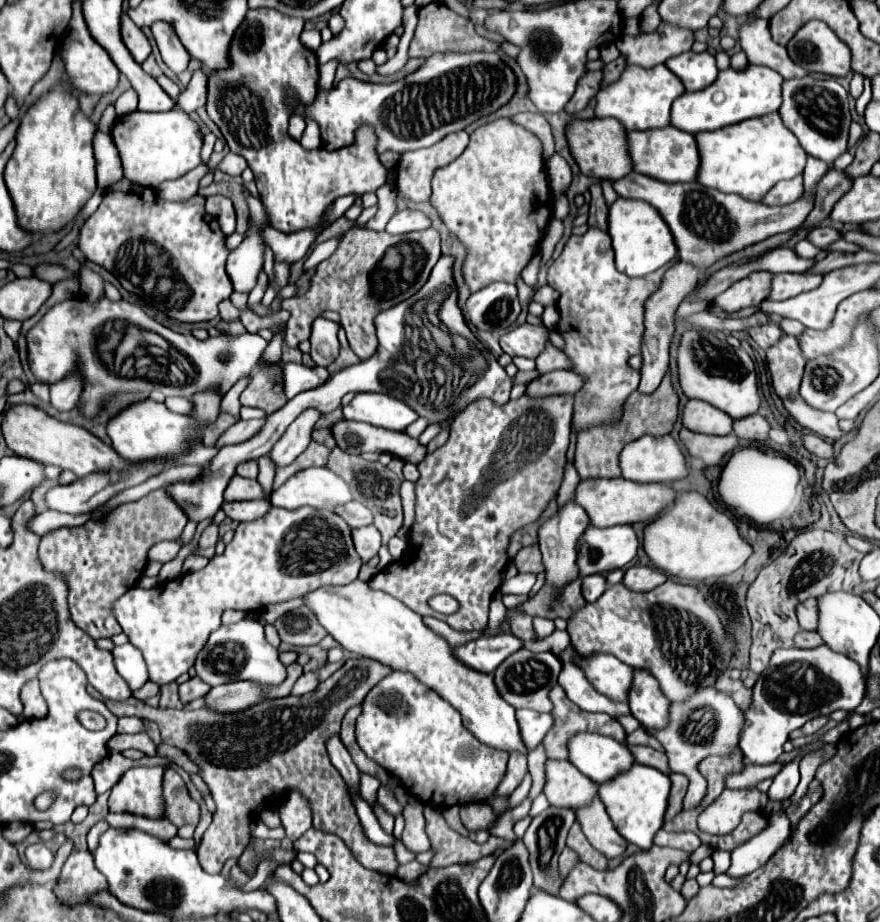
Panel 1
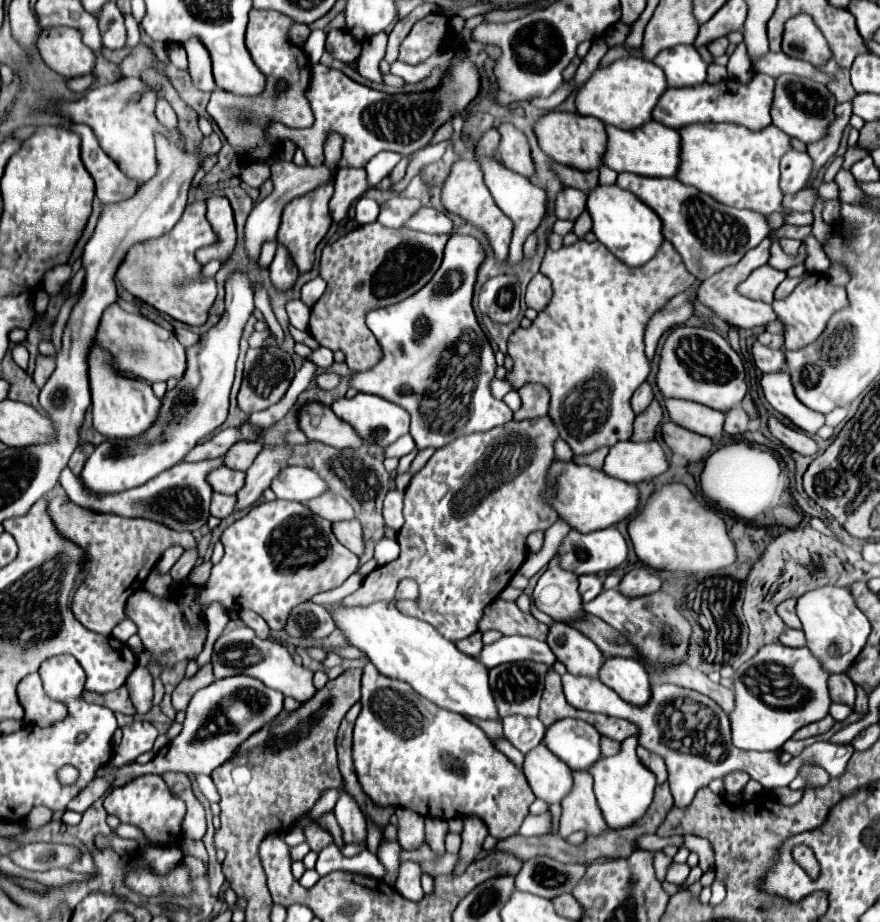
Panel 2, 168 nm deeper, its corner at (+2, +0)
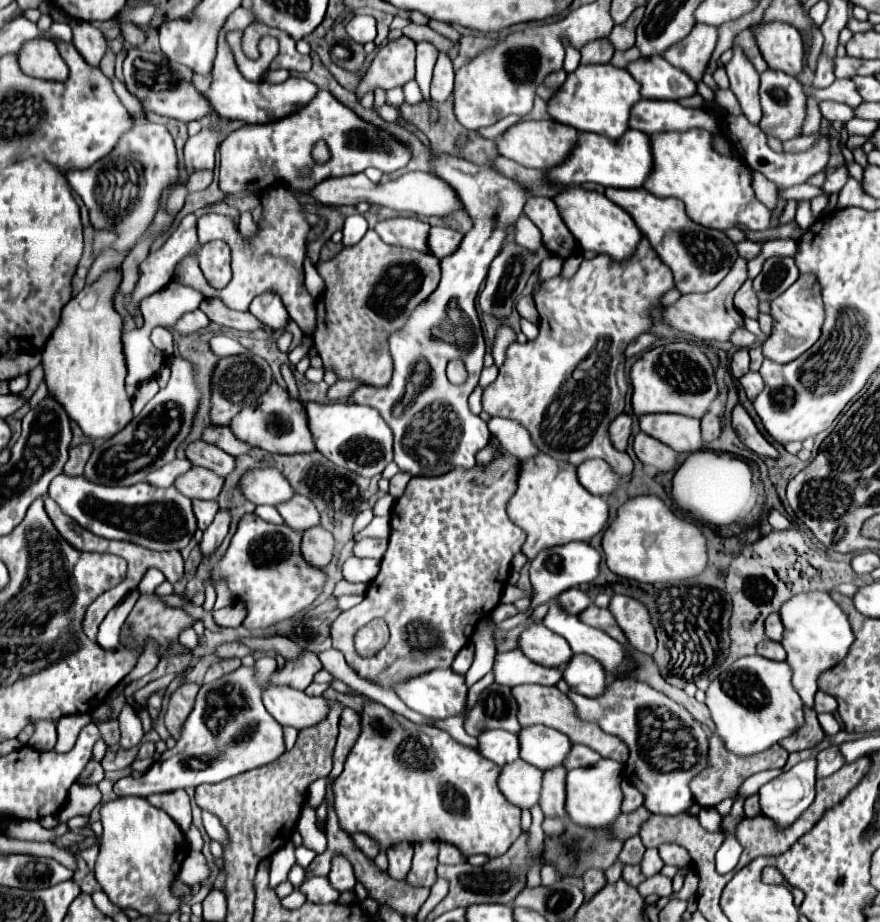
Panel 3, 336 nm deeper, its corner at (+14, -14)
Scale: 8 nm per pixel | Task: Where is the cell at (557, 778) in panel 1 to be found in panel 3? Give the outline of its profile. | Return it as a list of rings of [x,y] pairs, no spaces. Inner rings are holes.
[[[515,760],[501,768],[497,786],[501,794],[519,808],[531,808],[539,802],[543,772],[525,760]]]

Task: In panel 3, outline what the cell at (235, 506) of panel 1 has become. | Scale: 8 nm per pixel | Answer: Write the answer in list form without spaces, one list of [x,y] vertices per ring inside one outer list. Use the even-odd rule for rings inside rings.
[[[193,500],[193,512],[197,518],[199,530],[205,530],[213,522],[217,510],[219,510],[219,506],[215,500]]]

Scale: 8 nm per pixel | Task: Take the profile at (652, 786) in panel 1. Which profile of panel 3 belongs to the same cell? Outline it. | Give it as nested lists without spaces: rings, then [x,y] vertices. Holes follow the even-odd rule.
[[[599,760],[597,764],[589,766],[589,768],[569,770],[567,780],[565,780],[567,816],[575,824],[587,826],[587,828],[601,828],[601,826],[613,824],[617,820],[617,816],[621,814],[621,802],[623,802],[621,770],[623,770],[623,764],[611,762],[611,760]]]

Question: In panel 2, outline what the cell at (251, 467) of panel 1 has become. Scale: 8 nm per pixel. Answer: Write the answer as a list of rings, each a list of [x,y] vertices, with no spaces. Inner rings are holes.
[[[241,440],[241,442],[233,444],[233,450],[227,452],[227,456],[225,456],[225,466],[231,468],[231,470],[241,470],[241,472],[245,472],[245,470],[253,464],[253,460],[255,460],[255,456],[259,454],[261,448],[263,448],[261,444],[249,444],[249,442]]]

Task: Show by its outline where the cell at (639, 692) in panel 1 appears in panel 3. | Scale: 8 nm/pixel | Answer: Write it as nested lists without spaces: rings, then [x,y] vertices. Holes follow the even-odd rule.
[[[587,654],[571,656],[571,660],[563,668],[563,680],[573,692],[593,698],[599,696],[607,686],[605,670],[601,670],[601,664]]]

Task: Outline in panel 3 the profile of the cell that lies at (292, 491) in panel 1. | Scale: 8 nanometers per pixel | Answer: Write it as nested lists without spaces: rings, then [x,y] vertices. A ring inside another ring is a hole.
[[[267,466],[247,470],[239,478],[239,490],[249,502],[271,504],[271,506],[287,502],[295,494],[289,482],[285,482],[285,476],[275,468]]]

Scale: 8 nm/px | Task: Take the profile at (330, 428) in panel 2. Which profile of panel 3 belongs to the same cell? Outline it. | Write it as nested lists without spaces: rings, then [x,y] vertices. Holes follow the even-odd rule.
[[[273,382],[253,404],[247,404],[239,414],[235,414],[229,422],[231,432],[249,446],[257,446],[265,452],[273,454],[297,454],[297,452],[313,452],[313,440],[307,428],[307,414],[299,402],[293,402],[285,388]]]

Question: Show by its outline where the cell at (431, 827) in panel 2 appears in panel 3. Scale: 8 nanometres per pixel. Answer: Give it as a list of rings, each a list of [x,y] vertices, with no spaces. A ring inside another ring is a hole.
[[[437,842],[417,844],[413,864],[411,864],[411,870],[405,876],[405,882],[409,886],[431,888],[435,884],[435,880],[437,880],[437,874],[435,874],[437,854],[439,854],[439,844]]]

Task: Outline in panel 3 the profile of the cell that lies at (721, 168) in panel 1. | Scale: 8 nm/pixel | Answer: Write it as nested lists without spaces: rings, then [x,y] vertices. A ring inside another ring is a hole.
[[[693,128],[685,132],[651,134],[653,170],[645,180],[645,190],[655,196],[673,196],[685,204],[687,216],[699,226],[725,230],[735,224],[745,224],[751,230],[769,228],[769,208],[765,208],[753,192],[753,170],[741,158],[725,158],[711,146],[711,132]]]

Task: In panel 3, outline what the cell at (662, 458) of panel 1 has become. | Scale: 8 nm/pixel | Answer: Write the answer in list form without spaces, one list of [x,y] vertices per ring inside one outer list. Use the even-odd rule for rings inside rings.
[[[585,460],[577,466],[577,478],[585,490],[597,496],[607,496],[625,486],[629,478],[617,478],[605,460]]]

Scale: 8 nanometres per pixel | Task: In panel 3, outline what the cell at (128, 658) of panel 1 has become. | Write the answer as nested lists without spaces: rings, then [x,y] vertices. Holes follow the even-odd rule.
[[[125,704],[125,708],[121,710],[119,714],[119,728],[121,728],[121,740],[119,740],[119,746],[123,750],[129,750],[129,748],[135,748],[141,738],[143,738],[143,730],[141,730],[141,722],[137,718],[137,712],[133,706]]]

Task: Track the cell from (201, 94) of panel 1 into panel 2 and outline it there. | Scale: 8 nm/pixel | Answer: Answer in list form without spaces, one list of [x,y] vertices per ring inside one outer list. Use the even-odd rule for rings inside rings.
[[[189,40],[189,44],[183,44],[183,48],[187,50],[189,56],[189,74],[193,86],[201,92],[213,92],[215,80],[211,74],[209,52],[205,52],[205,46],[199,40]]]

